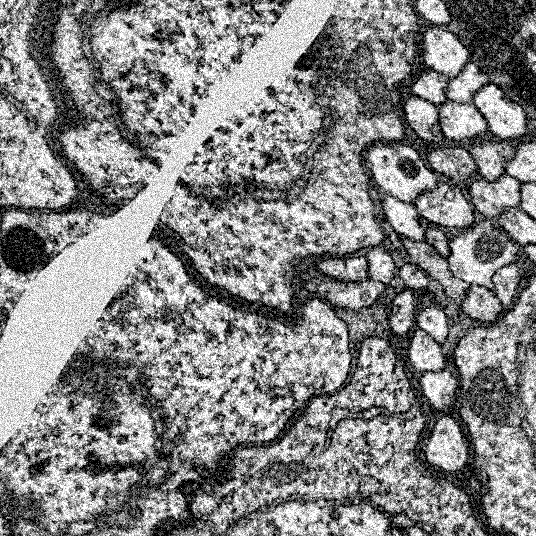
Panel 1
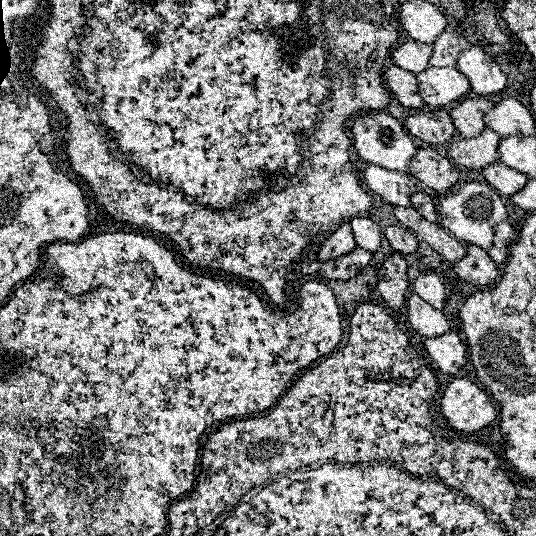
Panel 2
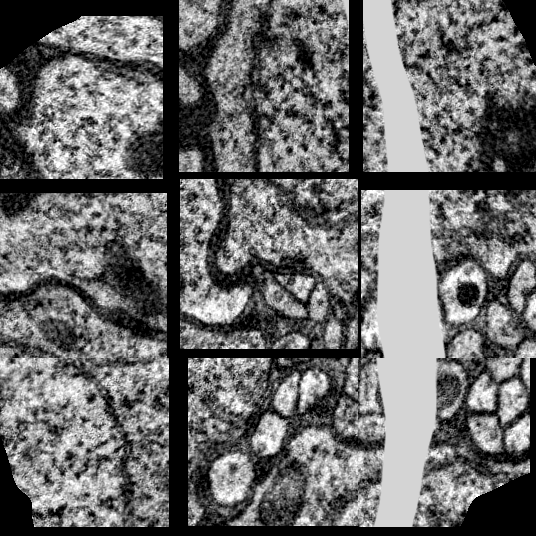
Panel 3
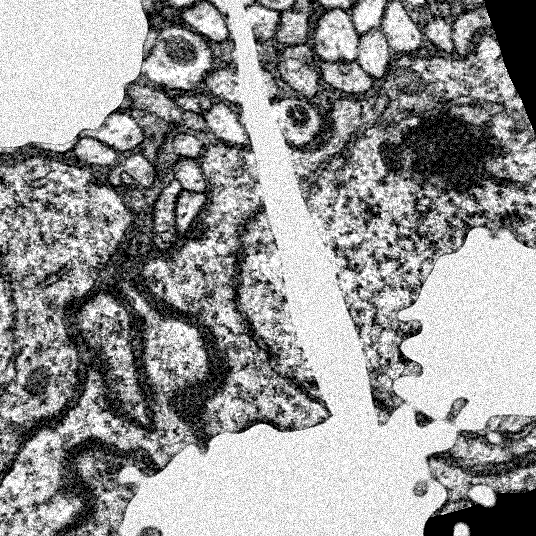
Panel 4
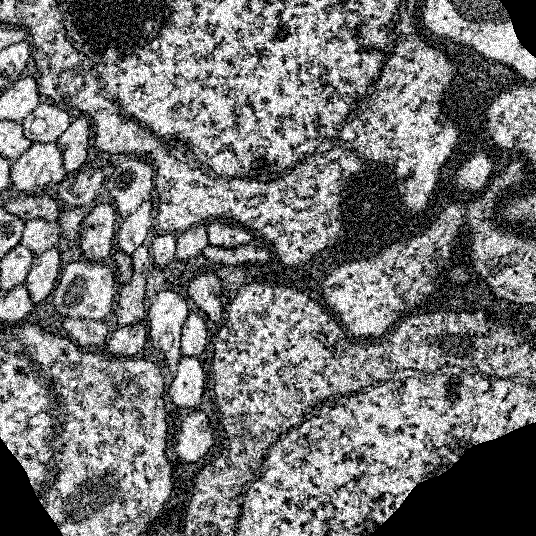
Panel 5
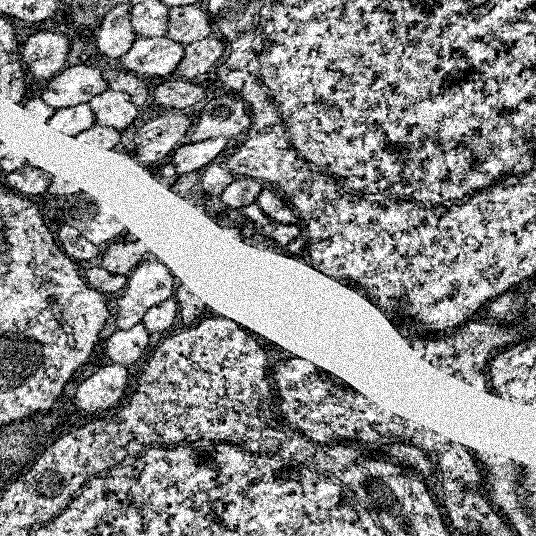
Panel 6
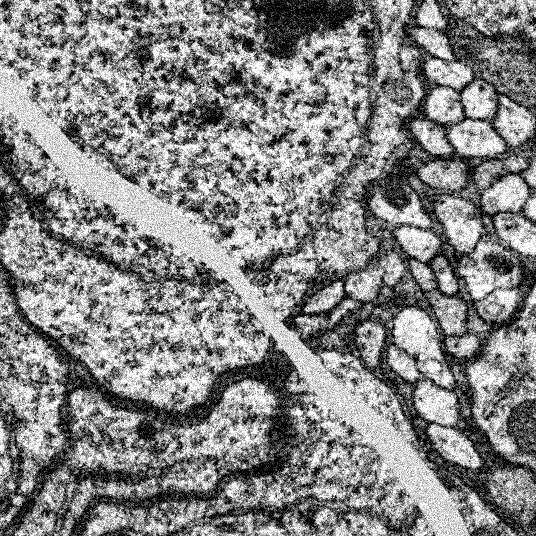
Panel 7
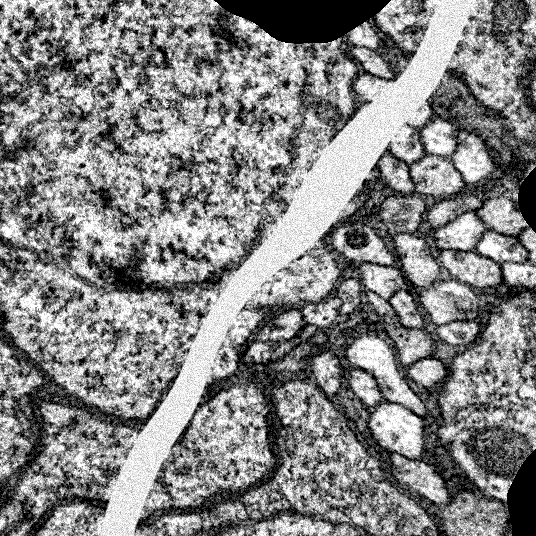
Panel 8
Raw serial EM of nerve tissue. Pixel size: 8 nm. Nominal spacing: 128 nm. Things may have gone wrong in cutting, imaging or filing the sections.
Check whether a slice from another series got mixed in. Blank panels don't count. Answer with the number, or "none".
none

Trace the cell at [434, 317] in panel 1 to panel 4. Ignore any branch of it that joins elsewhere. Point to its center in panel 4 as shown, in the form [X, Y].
[120, 133]

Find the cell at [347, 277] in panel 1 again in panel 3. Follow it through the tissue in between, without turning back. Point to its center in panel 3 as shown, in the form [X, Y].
[299, 285]

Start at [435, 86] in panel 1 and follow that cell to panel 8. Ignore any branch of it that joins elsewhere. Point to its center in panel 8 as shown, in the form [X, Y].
[403, 142]

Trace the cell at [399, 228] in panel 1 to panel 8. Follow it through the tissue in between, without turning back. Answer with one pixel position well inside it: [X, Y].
[382, 280]

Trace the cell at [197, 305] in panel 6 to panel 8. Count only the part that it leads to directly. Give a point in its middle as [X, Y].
[326, 370]

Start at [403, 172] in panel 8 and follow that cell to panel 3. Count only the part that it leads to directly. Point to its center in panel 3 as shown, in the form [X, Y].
[524, 280]

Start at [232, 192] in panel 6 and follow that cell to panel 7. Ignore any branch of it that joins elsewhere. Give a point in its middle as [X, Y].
[363, 287]

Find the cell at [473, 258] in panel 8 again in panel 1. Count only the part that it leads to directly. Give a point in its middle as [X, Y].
[522, 229]

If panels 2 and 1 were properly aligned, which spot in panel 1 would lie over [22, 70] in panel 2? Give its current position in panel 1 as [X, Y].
[13, 33]

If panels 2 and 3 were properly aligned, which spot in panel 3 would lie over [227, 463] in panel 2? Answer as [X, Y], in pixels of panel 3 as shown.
[38, 319]

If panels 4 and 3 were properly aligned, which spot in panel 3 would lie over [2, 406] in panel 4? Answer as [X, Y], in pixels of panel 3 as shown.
[4, 331]

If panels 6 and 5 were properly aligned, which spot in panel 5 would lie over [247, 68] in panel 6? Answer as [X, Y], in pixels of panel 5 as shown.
[111, 134]

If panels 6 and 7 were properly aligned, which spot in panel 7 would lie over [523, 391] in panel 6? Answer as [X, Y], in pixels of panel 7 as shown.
[24, 442]

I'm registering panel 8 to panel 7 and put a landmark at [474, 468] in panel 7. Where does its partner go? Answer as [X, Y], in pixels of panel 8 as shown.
[431, 499]

